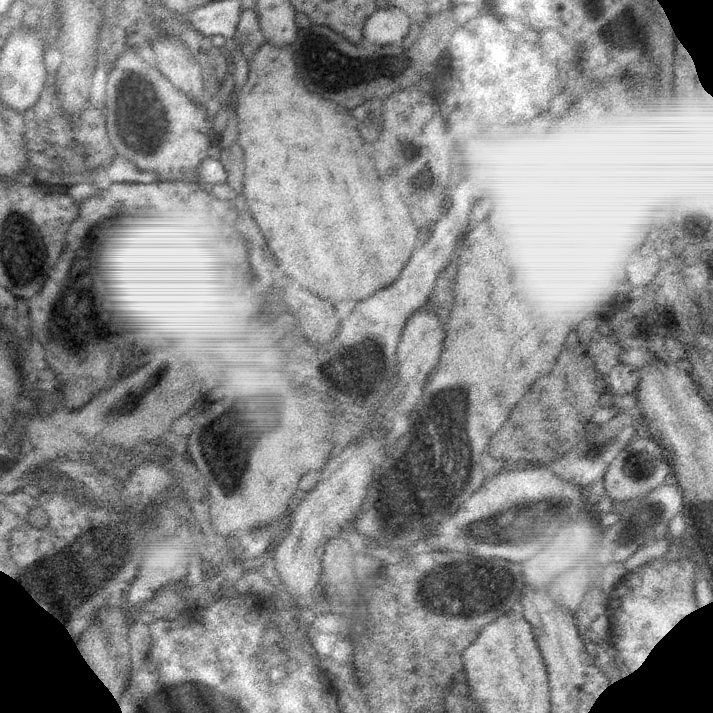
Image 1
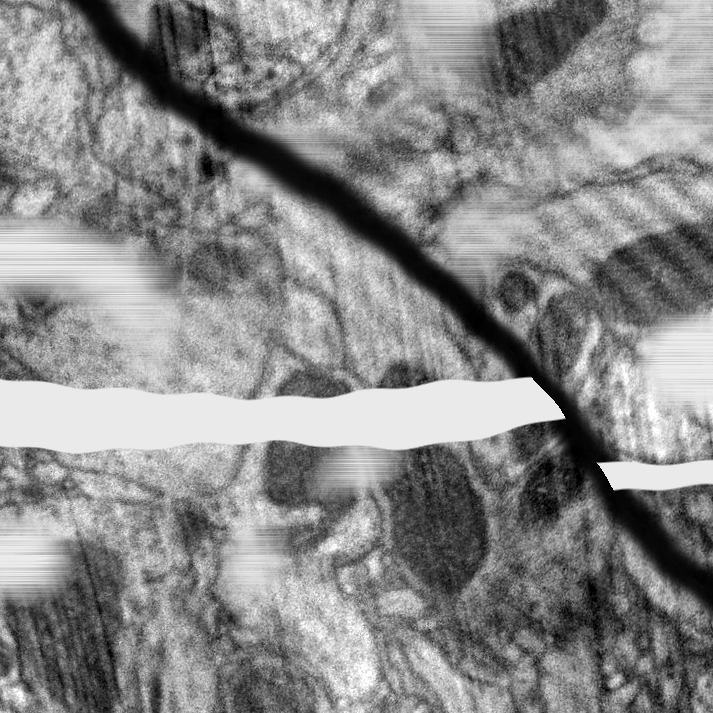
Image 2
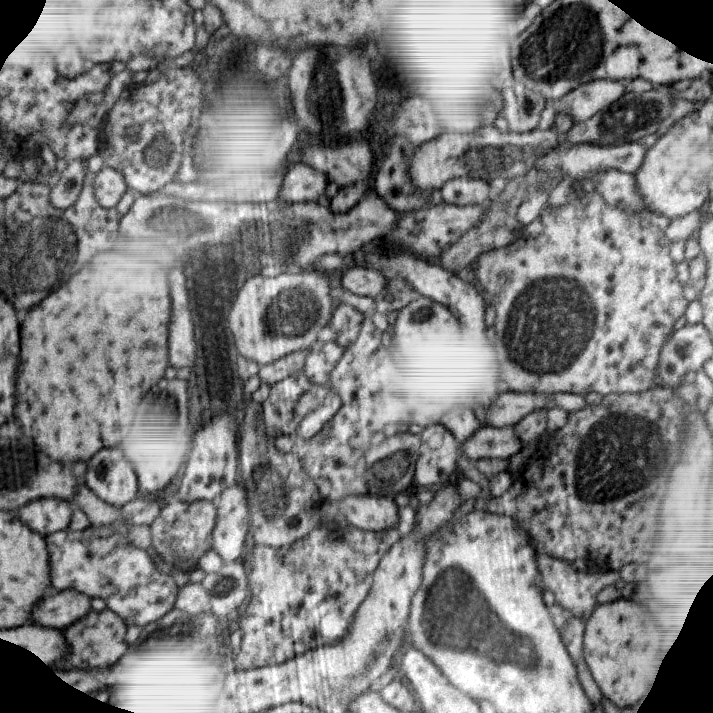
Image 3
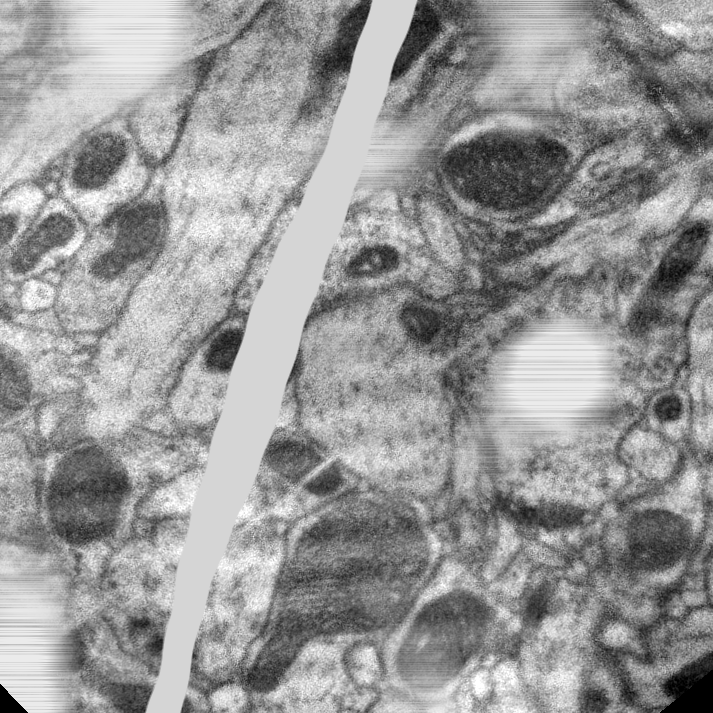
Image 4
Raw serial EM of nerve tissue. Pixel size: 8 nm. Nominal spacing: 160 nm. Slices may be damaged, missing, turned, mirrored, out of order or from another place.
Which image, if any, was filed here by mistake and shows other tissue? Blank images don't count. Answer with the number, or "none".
3

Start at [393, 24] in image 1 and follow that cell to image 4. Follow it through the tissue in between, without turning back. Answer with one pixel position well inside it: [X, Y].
[365, 667]

